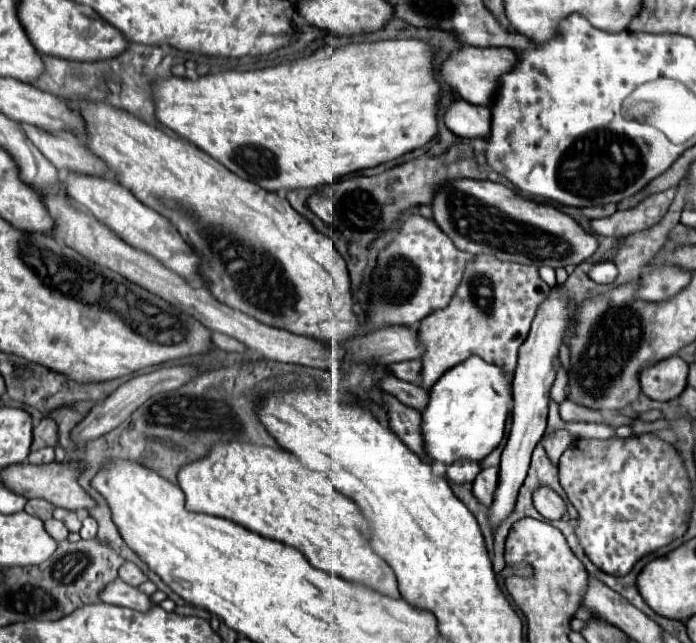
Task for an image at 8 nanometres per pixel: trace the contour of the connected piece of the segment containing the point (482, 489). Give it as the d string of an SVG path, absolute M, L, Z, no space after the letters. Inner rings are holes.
M483 468L479 476L473 480L473 494L485 506L489 506L493 500L493 492L497 488L497 472L497 468Z

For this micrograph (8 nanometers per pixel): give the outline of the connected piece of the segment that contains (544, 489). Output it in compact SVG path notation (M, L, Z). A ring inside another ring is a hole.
M539 486L535 490L533 504L535 504L537 512L543 518L547 518L547 520L559 520L565 514L565 510L567 510L563 498L553 488L549 488L549 486Z

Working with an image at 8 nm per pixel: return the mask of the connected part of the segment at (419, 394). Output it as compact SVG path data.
M391 374L383 376L377 384L379 384L379 388L381 388L383 392L389 392L389 394L397 396L403 404L407 404L407 406L411 406L411 408L423 410L425 404L427 404L429 394L423 392L423 388L419 388L419 386L415 386L415 384L409 384L409 382L405 382L405 380L399 380L399 378L391 376Z

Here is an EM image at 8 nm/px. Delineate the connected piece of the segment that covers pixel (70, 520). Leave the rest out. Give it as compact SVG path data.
M55 508L55 514L53 514L57 520L61 520L67 528L69 528L69 532L79 532L79 528L81 528L81 520L79 520L79 516L73 512L73 510L65 510L65 508Z

